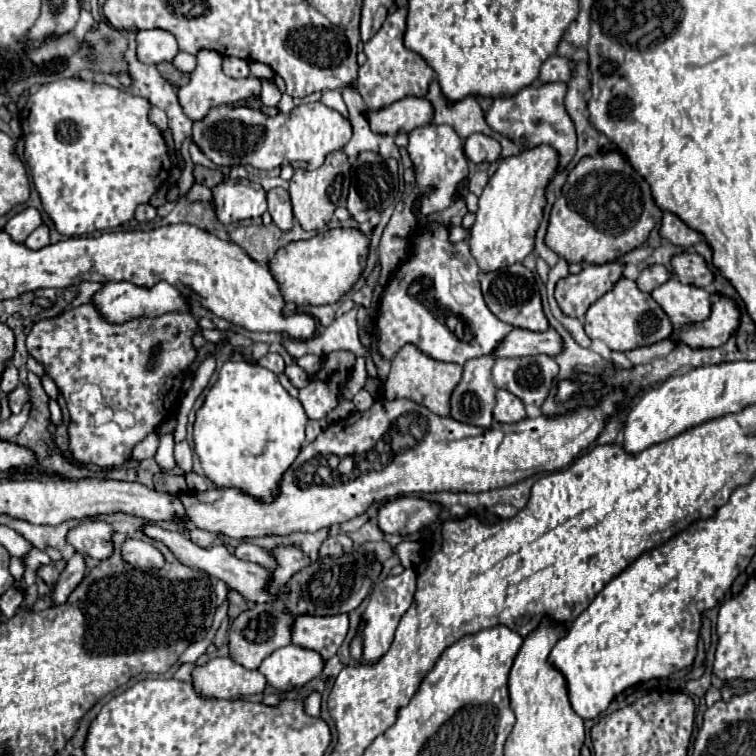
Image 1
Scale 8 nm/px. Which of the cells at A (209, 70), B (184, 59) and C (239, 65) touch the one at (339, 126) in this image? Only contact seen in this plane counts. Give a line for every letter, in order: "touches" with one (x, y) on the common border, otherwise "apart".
A: touches (213, 107)
B: apart
C: apart

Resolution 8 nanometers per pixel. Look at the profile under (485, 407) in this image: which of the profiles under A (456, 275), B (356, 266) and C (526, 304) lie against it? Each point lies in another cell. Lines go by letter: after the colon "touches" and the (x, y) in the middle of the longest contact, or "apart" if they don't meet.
A: touches (476, 357)
B: apart
C: apart

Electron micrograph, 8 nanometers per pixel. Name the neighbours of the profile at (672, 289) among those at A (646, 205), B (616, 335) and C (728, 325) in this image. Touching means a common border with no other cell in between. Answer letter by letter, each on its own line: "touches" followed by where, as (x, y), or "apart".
A: apart
B: touches (662, 309)
C: touches (699, 321)

